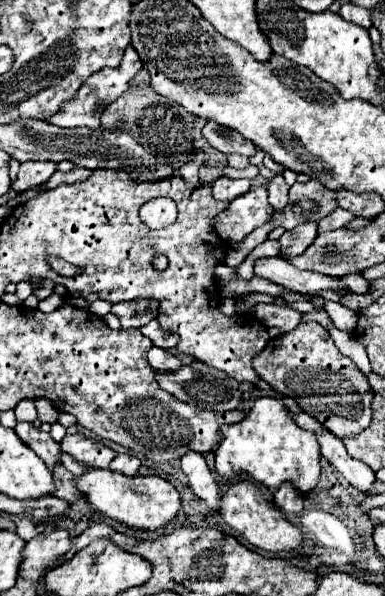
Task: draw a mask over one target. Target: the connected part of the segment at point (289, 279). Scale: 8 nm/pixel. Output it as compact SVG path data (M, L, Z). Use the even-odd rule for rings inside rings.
M280 256L258 260L256 266L254 266L254 274L256 276L262 276L262 278L268 278L268 280L272 280L272 282L288 288L288 290L302 292L302 294L318 292L318 290L328 290L328 288L340 292L342 296L348 294L348 290L342 284L340 278L324 276L324 274L318 274L318 272L296 270L292 264L288 264Z

